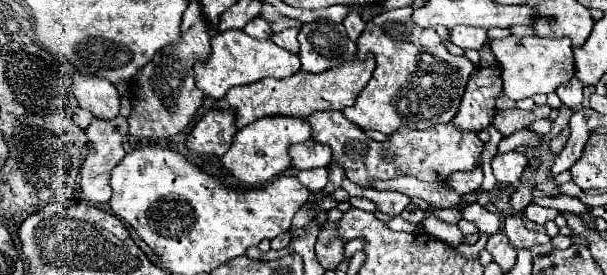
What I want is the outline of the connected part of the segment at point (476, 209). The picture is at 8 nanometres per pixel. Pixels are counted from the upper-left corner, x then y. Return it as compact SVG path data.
M469 204L461 210L463 218L473 222L479 232L485 232L485 234L495 234L495 232L501 232L501 218L499 214L495 212L489 212L487 208L483 208L481 204Z

